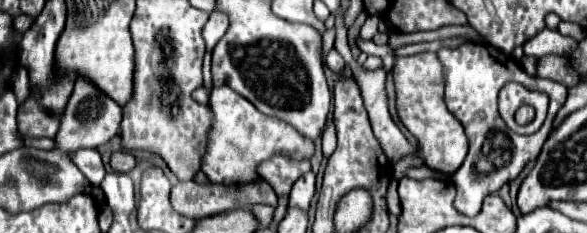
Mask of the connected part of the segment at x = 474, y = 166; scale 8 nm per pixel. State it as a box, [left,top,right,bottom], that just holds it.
[438,42,566,216]

